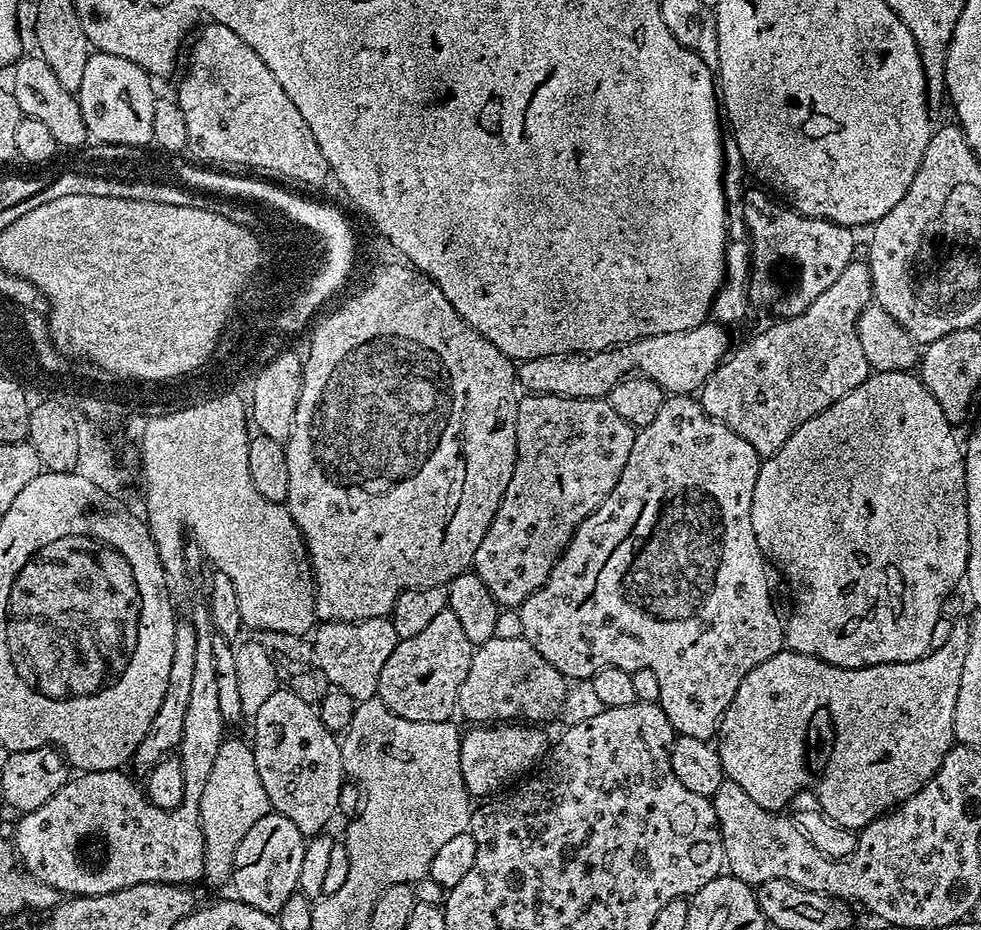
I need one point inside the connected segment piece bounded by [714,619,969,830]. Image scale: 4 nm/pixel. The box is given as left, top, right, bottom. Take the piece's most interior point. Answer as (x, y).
(895, 720)

